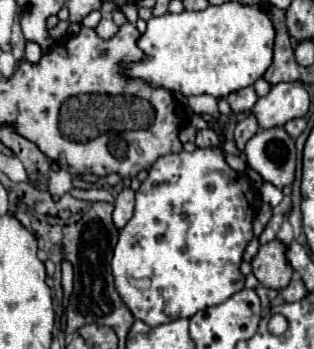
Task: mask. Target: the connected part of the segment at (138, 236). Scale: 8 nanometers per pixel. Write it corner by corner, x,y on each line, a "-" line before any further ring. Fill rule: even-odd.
223,147
195,149
193,153
181,151
159,157
137,191
135,213
119,233
111,261
115,287
133,317
157,327
167,323
167,319
189,319
197,311
219,305
231,295
243,291
245,275
239,265
243,261
245,247
253,239
253,213
255,199
247,197
243,181
239,181
239,173
227,165
-
145,279
149,283
143,287
141,281

